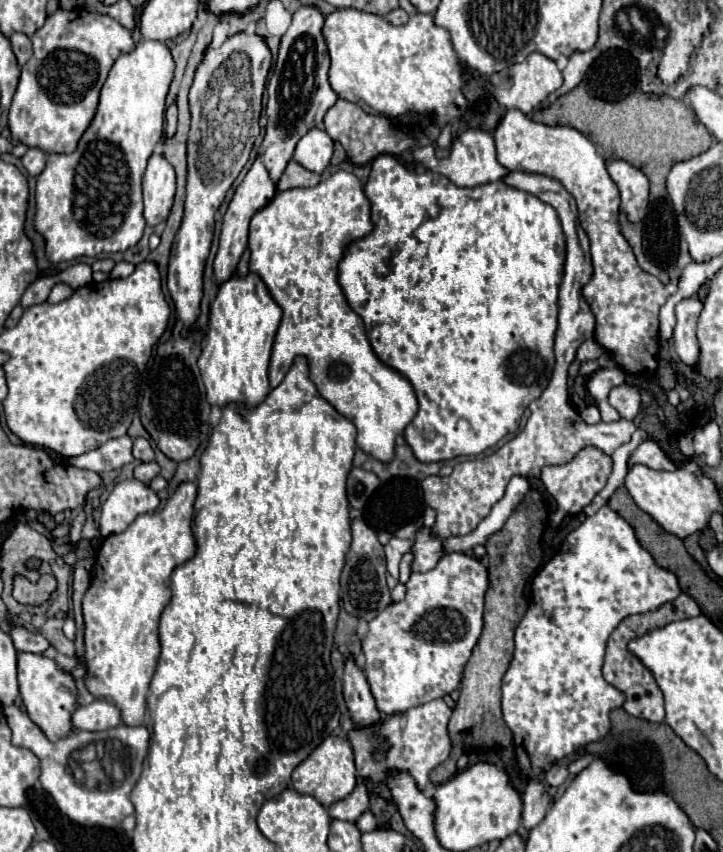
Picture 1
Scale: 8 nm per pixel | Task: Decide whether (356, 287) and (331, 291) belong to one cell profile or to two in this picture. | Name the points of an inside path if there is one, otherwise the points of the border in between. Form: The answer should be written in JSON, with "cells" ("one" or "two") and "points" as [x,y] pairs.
{"cells":"two","points":[[369,234],[347,244],[338,265],[338,281],[343,289],[343,294],[349,306],[363,319],[369,341]]}

